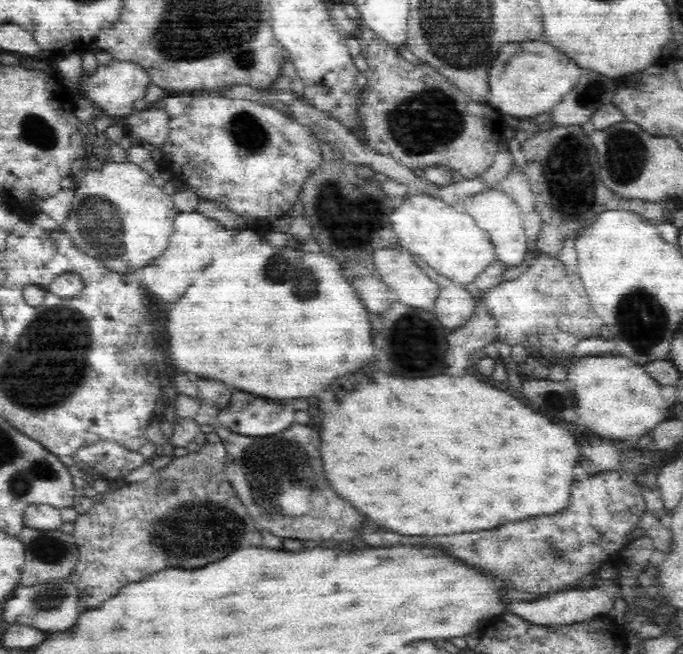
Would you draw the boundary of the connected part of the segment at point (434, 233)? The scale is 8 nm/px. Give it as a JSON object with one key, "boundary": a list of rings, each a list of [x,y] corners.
{"boundary":[[[408,192],[402,198],[400,204],[392,208],[392,212],[387,217],[397,248],[418,256],[428,266],[454,280],[456,285],[470,283],[474,274],[478,274],[486,264],[492,263],[492,243],[490,243],[488,233],[476,224],[470,214],[466,212],[460,214],[454,210],[454,207],[447,206],[439,198],[426,193]]]}

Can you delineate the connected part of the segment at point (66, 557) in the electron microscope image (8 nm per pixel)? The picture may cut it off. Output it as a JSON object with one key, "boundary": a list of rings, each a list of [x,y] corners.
{"boundary":[[[23,527],[21,529],[22,552],[24,553],[23,573],[20,586],[31,587],[56,578],[70,577],[79,559],[79,550],[72,535],[61,530]]]}

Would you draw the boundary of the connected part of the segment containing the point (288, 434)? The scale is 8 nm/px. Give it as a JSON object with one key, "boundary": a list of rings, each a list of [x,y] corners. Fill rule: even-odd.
{"boundary":[[[293,423],[278,435],[249,436],[218,424],[216,433],[227,450],[229,483],[246,504],[246,510],[258,528],[270,530],[280,538],[296,538],[304,542],[312,540],[312,544],[322,545],[325,541],[354,542],[360,538],[360,530],[372,522],[366,512],[360,512],[352,502],[334,490],[324,468],[320,452],[322,434],[318,430]],[[304,496],[310,500],[306,514],[292,514],[280,504],[282,500],[298,502]]]}

